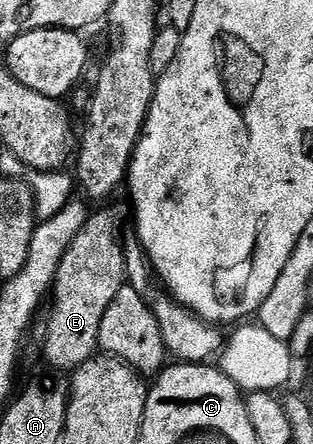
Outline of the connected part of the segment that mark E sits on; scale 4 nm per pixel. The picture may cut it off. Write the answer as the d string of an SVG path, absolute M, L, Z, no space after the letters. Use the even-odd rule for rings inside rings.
M104 207L101 211L93 210L88 216L86 225L78 229L78 237L70 241L70 249L62 257L62 265L58 265L58 273L54 285L50 289L50 303L52 308L48 311L48 320L44 323L44 359L52 367L60 371L71 373L88 359L97 354L100 341L100 326L106 309L110 309L110 301L126 285L126 272L124 270L124 245L120 226L129 222L130 211L124 207Z

